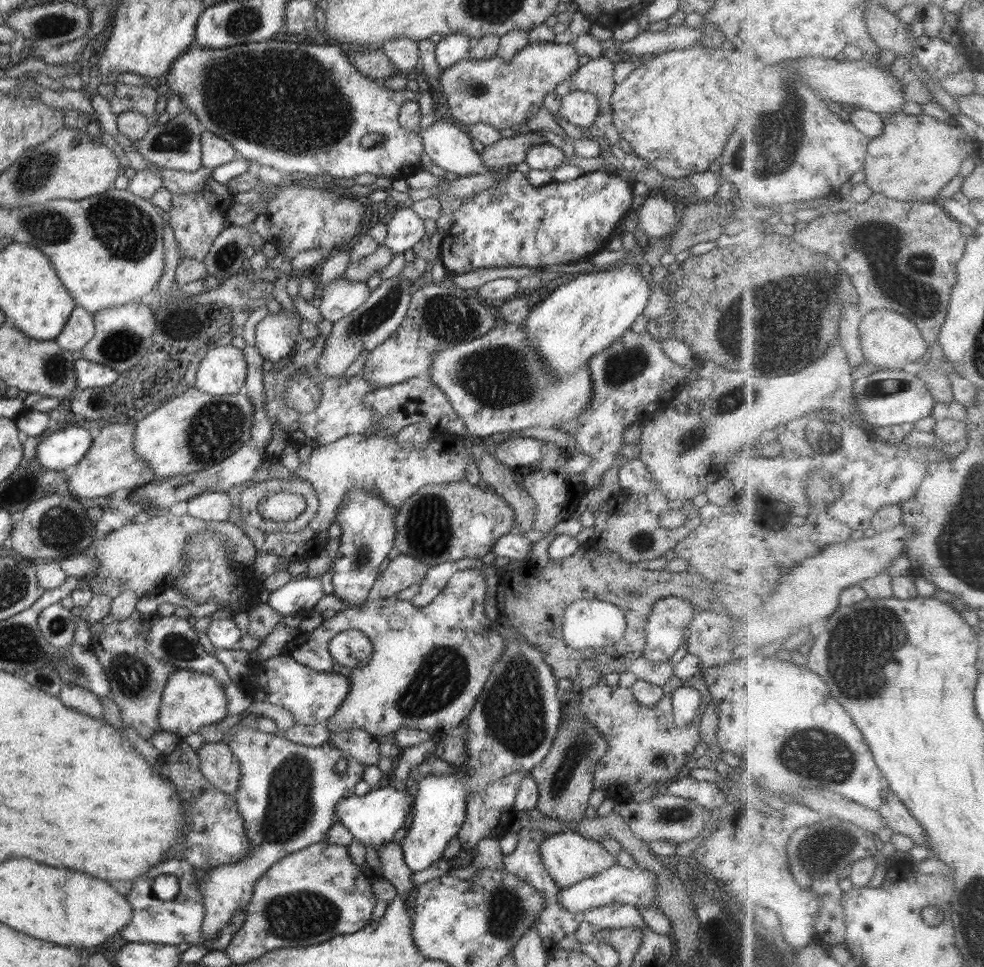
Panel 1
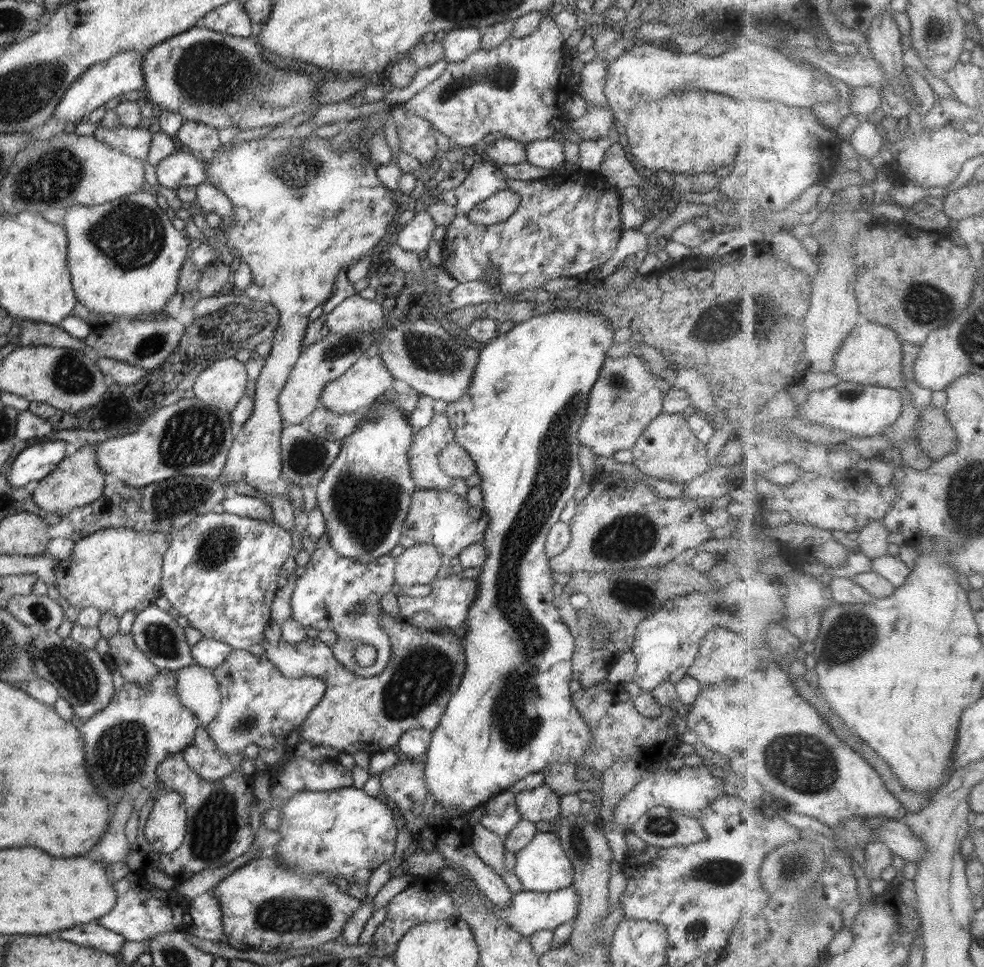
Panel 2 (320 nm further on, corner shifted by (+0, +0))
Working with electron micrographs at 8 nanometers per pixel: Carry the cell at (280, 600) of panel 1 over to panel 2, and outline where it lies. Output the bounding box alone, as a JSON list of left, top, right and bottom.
[291,535,396,678]

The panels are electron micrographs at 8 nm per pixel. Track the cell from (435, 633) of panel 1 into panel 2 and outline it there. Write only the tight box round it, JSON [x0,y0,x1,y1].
[260,611,466,755]

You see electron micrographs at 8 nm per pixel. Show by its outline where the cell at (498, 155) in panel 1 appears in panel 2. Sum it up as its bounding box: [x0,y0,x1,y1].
[563,104,618,140]

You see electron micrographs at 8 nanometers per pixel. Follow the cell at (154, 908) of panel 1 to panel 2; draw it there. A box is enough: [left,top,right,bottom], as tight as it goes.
[97,872,188,941]

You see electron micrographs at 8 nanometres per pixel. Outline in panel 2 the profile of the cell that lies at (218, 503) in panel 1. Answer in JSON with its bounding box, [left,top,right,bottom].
[219,492,273,522]

